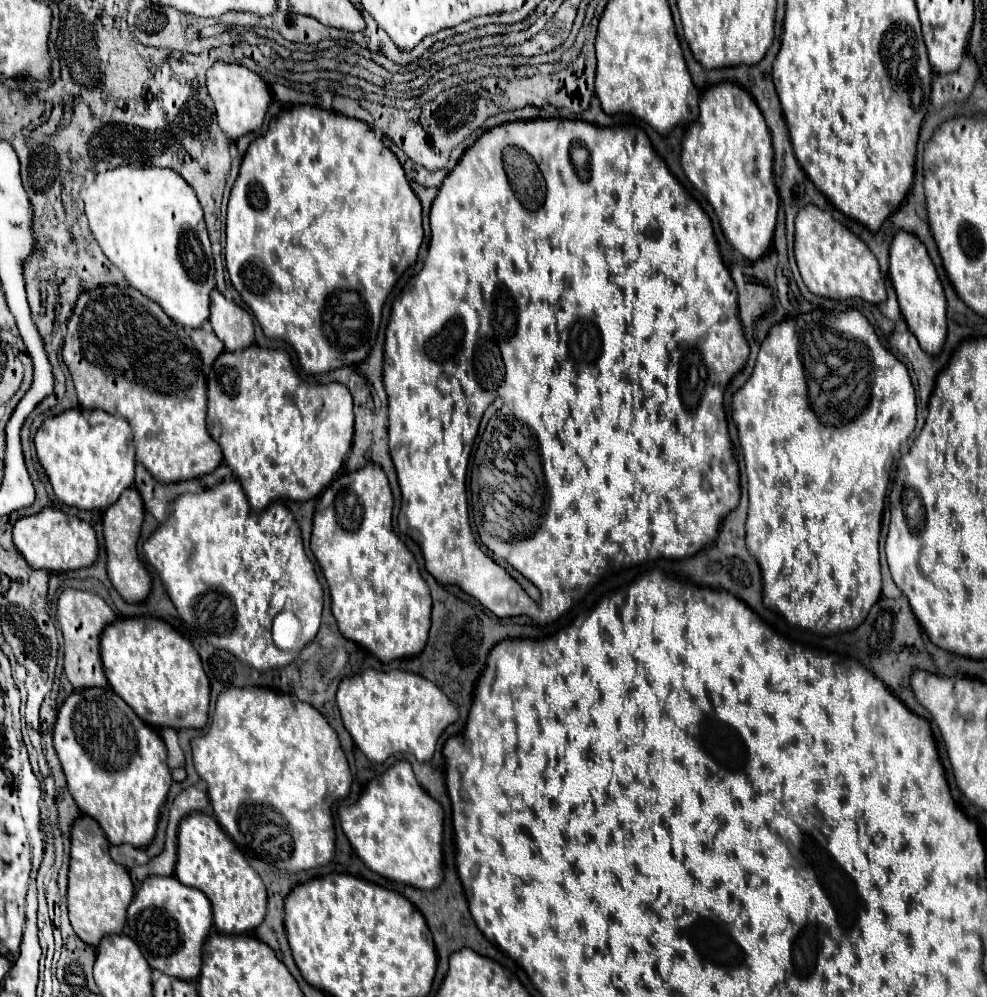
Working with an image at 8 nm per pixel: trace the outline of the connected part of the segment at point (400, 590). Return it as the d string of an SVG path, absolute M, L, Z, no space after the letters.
M378 464L344 472L322 492L314 512L310 548L322 568L326 582L330 584L332 614L346 638L368 648L380 662L408 658L422 652L430 630L430 588L420 576L412 552L392 532L392 492L388 478Z

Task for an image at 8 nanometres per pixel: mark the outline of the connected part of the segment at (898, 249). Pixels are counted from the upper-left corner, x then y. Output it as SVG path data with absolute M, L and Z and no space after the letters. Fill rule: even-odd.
M898 230L892 240L890 278L892 278L896 296L898 296L902 316L904 316L910 332L918 338L920 346L928 354L938 354L942 350L942 344L946 338L946 298L944 298L942 284L938 280L936 268L932 266L932 260L928 256L928 252L924 250L924 244L910 232Z

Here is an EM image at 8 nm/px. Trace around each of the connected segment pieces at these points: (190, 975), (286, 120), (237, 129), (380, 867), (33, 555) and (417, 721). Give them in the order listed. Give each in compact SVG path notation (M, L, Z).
M148 876L128 906L124 934L138 944L150 968L156 968L172 978L196 980L202 968L202 944L210 926L210 902L200 890L180 884L174 876Z
M294 106L286 112L282 112L278 118L274 118L266 130L266 134L258 136L254 142L250 142L248 152L242 160L240 174L232 186L230 202L228 202L228 218L226 218L226 268L230 274L230 280L242 300L252 308L262 332L268 338L284 340L288 342L296 352L302 368L308 374L320 374L330 372L342 366L354 366L360 364L368 352L374 346L376 332L380 326L380 314L382 306L386 302L386 296L390 294L396 280L404 274L404 270L416 262L420 244L422 244L422 204L414 190L410 188L410 182L404 174L404 168L400 166L398 158L390 148L378 138L378 134L362 120L348 118L338 112L328 112L318 106Z
M216 60L214 66L206 72L206 88L208 88L208 96L216 106L218 126L230 140L238 140L240 136L262 128L272 94L268 90L268 84L252 70L240 64L226 64L222 60Z
M396 760L382 776L368 782L366 790L360 798L350 804L338 808L340 826L350 840L358 858L376 874L390 878L394 882L402 882L414 888L432 890L442 882L442 820L444 810L442 806L430 798L422 786L416 782L414 770L408 760Z
M46 506L34 516L26 516L16 520L12 528L14 546L20 550L24 560L32 568L44 568L48 572L64 572L64 570L78 570L84 566L94 564L98 556L98 540L94 528L80 520L78 516L70 516L60 508Z
M368 668L362 674L348 676L338 686L336 704L342 714L342 722L344 722L346 730L350 732L354 744L366 754L366 758L370 762L378 762L378 764L396 752L410 752L420 762L430 760L440 734L458 720L456 706L450 702L450 698L446 694L442 694L442 690L434 682L430 682L414 672L404 670L381 672Z

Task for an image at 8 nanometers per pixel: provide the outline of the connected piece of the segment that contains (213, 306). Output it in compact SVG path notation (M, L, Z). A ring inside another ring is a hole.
M216 288L212 290L210 300L210 324L214 334L224 342L224 348L240 350L254 344L254 324L250 314L232 300L226 300Z

